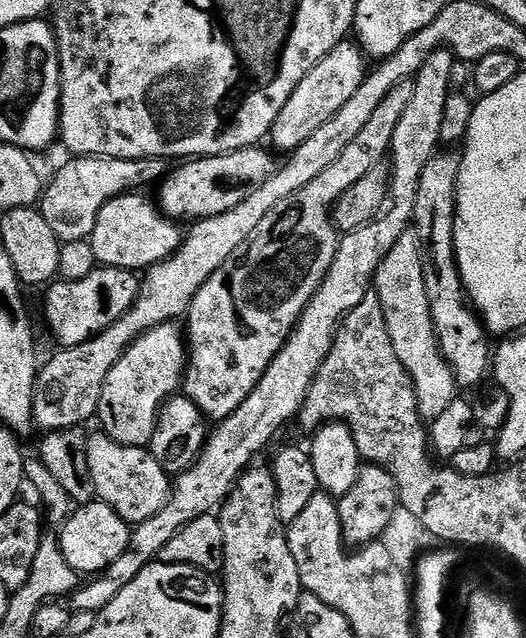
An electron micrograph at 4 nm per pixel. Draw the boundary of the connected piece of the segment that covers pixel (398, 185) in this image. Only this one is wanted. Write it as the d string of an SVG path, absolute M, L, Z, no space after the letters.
M438 48L435 52L428 53L426 61L420 66L418 73L412 77L412 98L408 98L408 106L404 106L404 114L400 114L400 122L396 122L396 130L392 134L388 153L390 190L381 212L376 219L360 226L360 230L343 235L339 239L336 258L332 262L324 282L316 290L316 294L310 299L308 306L302 311L302 316L295 324L294 331L287 338L284 347L278 351L276 358L272 358L268 370L264 370L256 390L252 390L252 394L248 394L248 398L244 398L244 402L240 402L238 409L232 414L228 414L228 418L217 421L215 428L218 429L215 432L213 429L207 435L206 445L202 447L197 462L187 472L177 473L173 477L170 501L166 504L166 508L142 524L133 525L130 534L130 546L124 550L124 554L120 554L120 558L116 558L116 562L112 562L112 566L108 566L106 571L101 573L100 578L87 579L90 580L87 584L85 581L81 586L74 589L68 600L69 607L74 612L92 612L95 614L103 612L108 606L108 602L112 602L112 598L116 598L116 594L120 594L120 590L124 590L124 586L128 586L128 582L132 582L132 578L136 578L136 574L140 574L140 570L144 570L144 566L153 564L158 560L164 542L176 538L176 534L180 530L184 530L184 526L188 526L188 522L196 522L196 518L217 513L226 503L226 497L229 496L231 488L237 484L239 476L251 467L257 461L254 459L277 438L278 431L289 420L291 423L297 417L299 410L304 406L308 390L324 362L324 358L328 358L330 347L334 344L334 334L338 331L338 325L342 323L343 318L351 310L360 306L362 299L371 291L374 273L377 272L380 262L384 262L384 258L388 258L388 250L392 250L392 246L396 246L398 239L411 227L414 207L416 206L416 194L420 190L420 174L424 174L424 166L428 166L428 162L440 148L440 122L444 120L446 99L452 95L450 79L454 76L454 64L456 65L456 57L451 54L449 48Z

